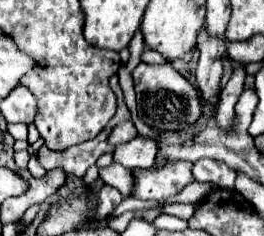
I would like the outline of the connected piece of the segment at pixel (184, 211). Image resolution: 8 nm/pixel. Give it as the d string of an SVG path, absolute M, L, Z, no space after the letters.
M201 201L189 203L189 205L167 205L167 207L165 207L165 213L177 215L177 217L181 217L181 219L189 219L189 217L195 213L195 209L197 209L199 205L201 205Z

